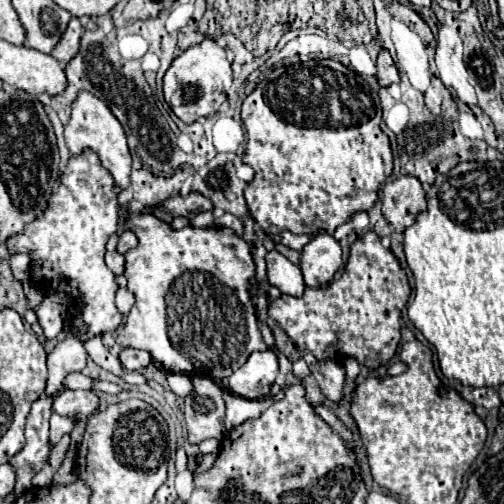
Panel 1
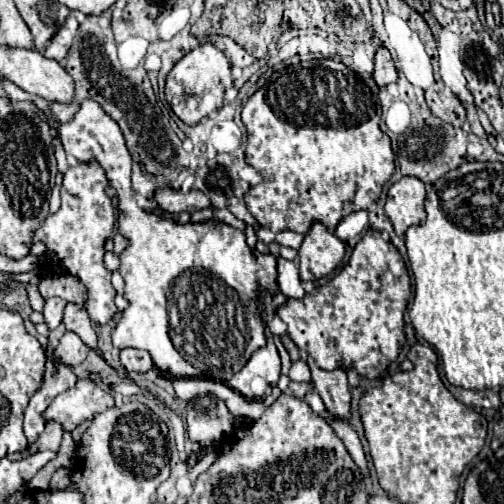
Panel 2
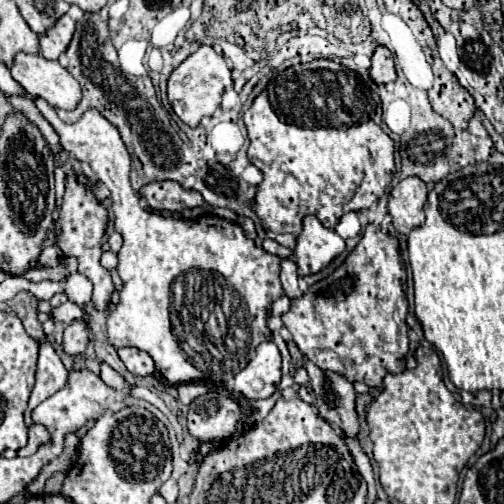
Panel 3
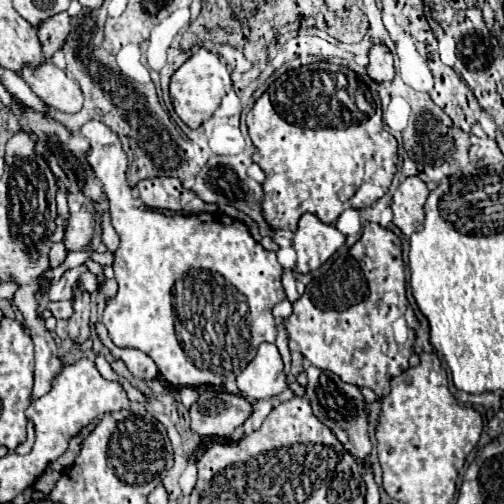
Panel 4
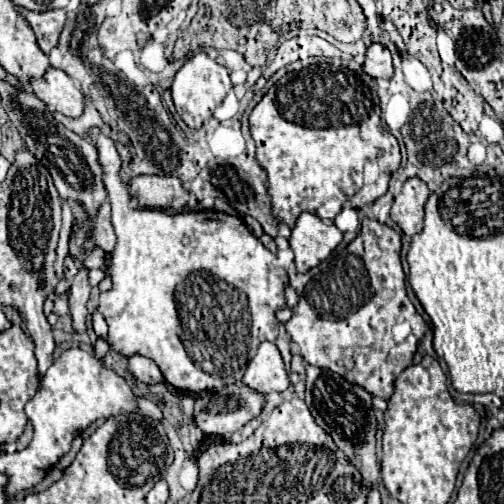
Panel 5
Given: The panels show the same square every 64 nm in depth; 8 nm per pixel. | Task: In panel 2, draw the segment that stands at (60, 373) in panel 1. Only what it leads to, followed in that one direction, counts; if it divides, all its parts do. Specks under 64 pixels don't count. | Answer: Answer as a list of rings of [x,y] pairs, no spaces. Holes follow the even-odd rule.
[[[66,332],[62,338],[60,338],[60,344],[56,348],[56,354],[54,358],[62,364],[68,364],[68,366],[78,366],[86,360],[86,354],[88,354],[88,346],[80,340],[80,336],[76,332]]]

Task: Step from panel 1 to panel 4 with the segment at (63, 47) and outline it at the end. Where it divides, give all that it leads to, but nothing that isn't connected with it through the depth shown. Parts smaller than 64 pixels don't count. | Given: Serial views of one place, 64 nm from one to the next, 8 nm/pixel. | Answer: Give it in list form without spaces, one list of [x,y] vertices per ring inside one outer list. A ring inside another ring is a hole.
[[[58,12],[56,16],[50,16],[48,20],[42,20],[38,26],[34,26],[34,30],[42,44],[44,58],[50,58],[56,50],[62,48],[70,32],[70,16],[66,12]]]

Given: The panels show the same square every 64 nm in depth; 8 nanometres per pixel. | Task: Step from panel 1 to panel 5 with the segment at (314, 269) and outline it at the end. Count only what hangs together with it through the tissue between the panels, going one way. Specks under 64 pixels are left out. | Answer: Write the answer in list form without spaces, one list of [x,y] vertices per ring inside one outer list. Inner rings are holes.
[[[302,212],[288,238],[294,250],[298,272],[308,272],[318,266],[342,242],[342,232],[328,220],[320,220],[310,212]]]

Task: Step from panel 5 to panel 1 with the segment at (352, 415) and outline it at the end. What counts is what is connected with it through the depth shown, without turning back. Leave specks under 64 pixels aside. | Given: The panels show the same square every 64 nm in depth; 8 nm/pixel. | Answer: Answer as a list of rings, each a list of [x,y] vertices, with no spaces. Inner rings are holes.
[[[304,350],[302,358],[308,362],[310,372],[316,378],[322,394],[332,402],[342,402],[344,398],[342,388],[344,388],[344,378],[346,378],[344,366],[340,362],[320,362],[308,350]]]

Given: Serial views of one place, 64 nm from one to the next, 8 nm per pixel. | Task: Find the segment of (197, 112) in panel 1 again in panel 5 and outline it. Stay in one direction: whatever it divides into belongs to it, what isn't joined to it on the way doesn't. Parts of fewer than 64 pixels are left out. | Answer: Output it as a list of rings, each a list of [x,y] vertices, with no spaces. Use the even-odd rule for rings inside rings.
[[[204,52],[194,54],[186,64],[178,70],[174,84],[172,84],[172,100],[176,106],[176,112],[190,128],[200,128],[206,118],[212,116],[212,112],[220,106],[224,96],[230,92],[230,76],[228,70],[218,64],[216,60],[210,60]]]

